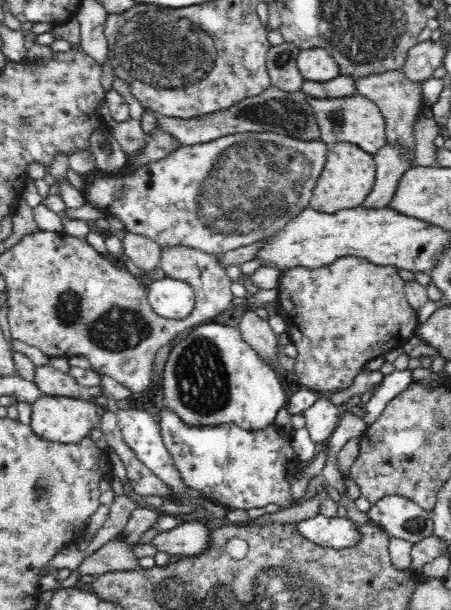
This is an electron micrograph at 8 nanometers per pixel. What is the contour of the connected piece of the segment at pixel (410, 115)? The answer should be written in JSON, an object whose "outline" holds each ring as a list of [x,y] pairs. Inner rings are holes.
{"outline":[[[388,70],[382,74],[368,74],[362,78],[352,79],[356,83],[357,93],[379,106],[385,119],[386,141],[390,145],[400,145],[408,151],[415,151],[414,125],[418,120],[418,114],[422,114],[422,109],[428,107],[422,103],[422,83],[406,79],[406,75],[400,70]]]}

